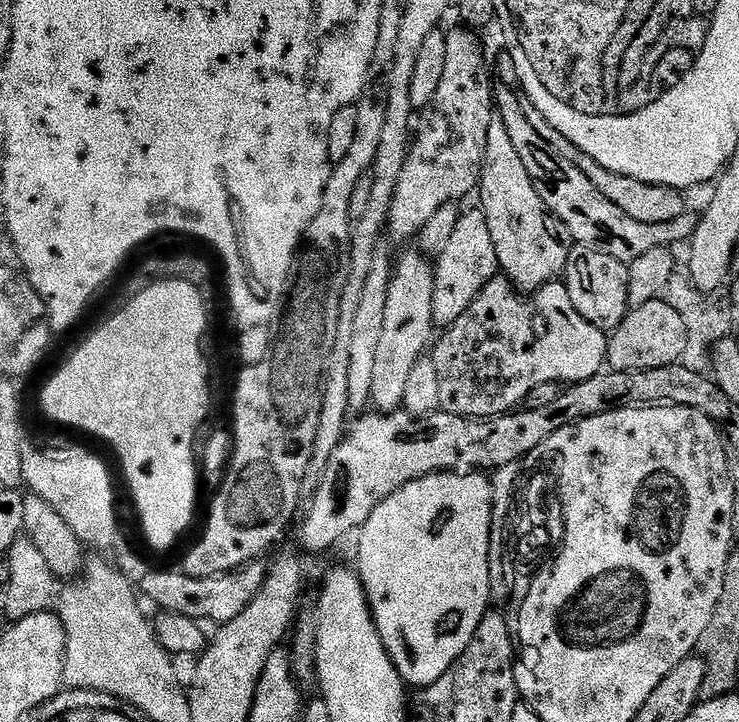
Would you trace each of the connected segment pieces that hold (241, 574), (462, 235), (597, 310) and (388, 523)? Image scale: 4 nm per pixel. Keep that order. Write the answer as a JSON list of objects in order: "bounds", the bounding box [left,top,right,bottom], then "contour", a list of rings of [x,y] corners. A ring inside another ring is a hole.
[{"bounds":[116,550,267,626],"contour":[[[130,550],[119,554],[116,566],[128,581],[137,586],[139,593],[152,600],[161,611],[182,614],[183,617],[201,622],[208,620],[218,626],[233,621],[246,610],[262,588],[267,572],[267,563],[262,560],[252,561],[233,573],[219,577],[188,576],[180,570],[177,573],[150,572],[147,564]]]},{"bounds":[434,230,500,326],"contour":[[[461,230],[452,235],[446,251],[438,257],[434,264],[436,277],[436,315],[435,323],[440,326],[453,324],[478,298],[478,294],[490,283],[497,279],[500,272],[498,254],[494,254],[494,238],[490,238],[487,230],[467,232]]]},{"bounds":[566,248,630,330],"contour":[[[592,248],[575,249],[569,260],[566,283],[570,302],[574,302],[574,310],[578,310],[578,314],[582,314],[582,318],[586,318],[586,322],[596,328],[615,330],[627,318],[630,311],[628,265],[616,260],[614,256]]]},{"bounds":[358,472,494,688],"contour":[[[436,472],[414,480],[391,494],[358,532],[358,575],[372,607],[382,646],[390,654],[405,685],[429,688],[470,646],[474,630],[490,611],[490,582],[494,578],[488,555],[492,552],[492,482],[479,472]]]}]

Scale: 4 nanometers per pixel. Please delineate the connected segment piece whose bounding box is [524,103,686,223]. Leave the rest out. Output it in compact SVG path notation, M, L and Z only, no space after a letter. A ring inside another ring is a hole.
M525 103L524 108L527 121L534 126L539 137L548 142L552 149L558 150L567 161L578 166L590 178L590 181L594 182L598 190L611 202L614 202L614 205L618 206L619 209L624 210L630 218L644 223L669 222L678 218L686 210L685 193L681 189L638 182L638 178L626 178L622 174L614 174L610 170L598 166L598 162L594 162L594 158L590 158L590 154L582 154L582 150L578 150L578 146L574 146L574 142L562 138L562 134L558 134L558 130L554 130L554 126L550 126L550 122L546 122L546 118L542 118L542 114L538 114L538 110L533 104Z

